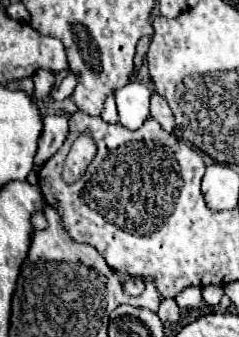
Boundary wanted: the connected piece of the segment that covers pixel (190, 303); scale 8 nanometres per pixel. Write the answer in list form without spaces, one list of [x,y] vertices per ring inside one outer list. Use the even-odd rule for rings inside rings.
[[[187,287],[185,291],[181,291],[181,295],[175,297],[177,305],[181,311],[187,309],[197,309],[203,305],[203,297],[201,297],[201,289],[199,287]]]

